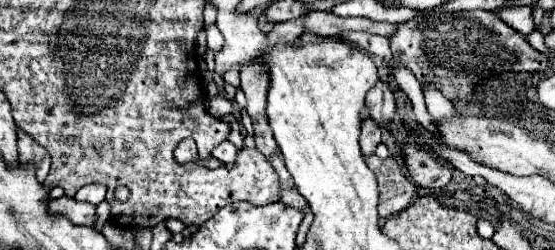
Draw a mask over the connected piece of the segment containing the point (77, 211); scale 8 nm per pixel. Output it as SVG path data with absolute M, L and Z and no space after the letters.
M69 196L57 198L49 202L49 210L53 214L63 214L67 216L73 224L83 224L83 226L95 226L97 222L97 212L95 206L89 206L89 202L77 202Z

